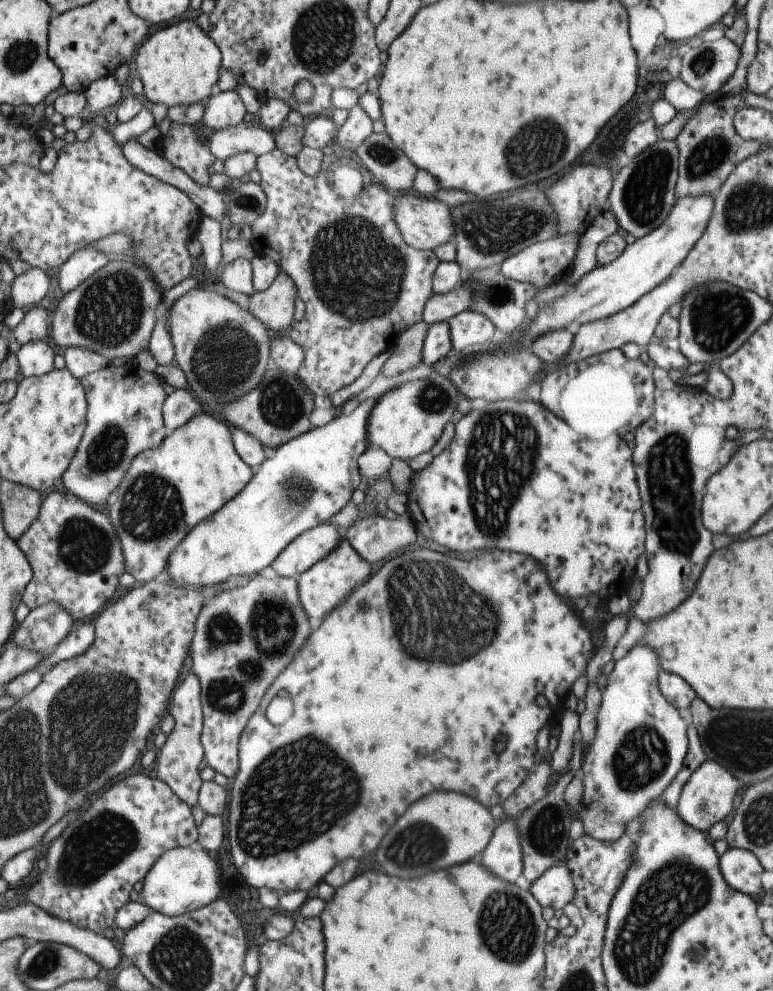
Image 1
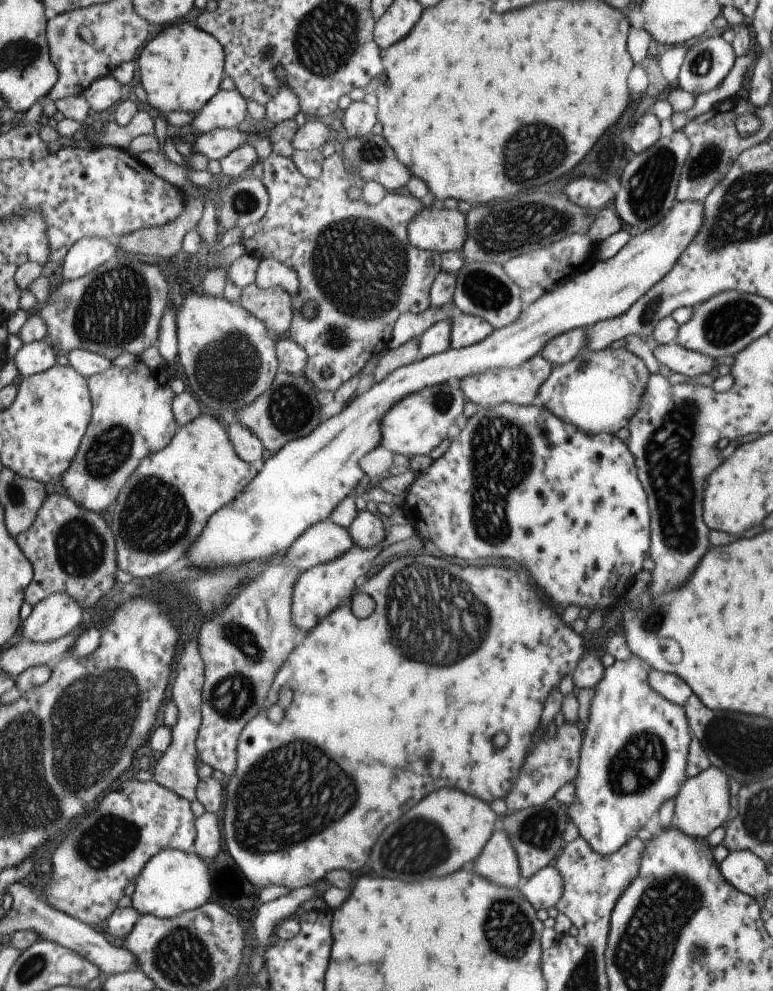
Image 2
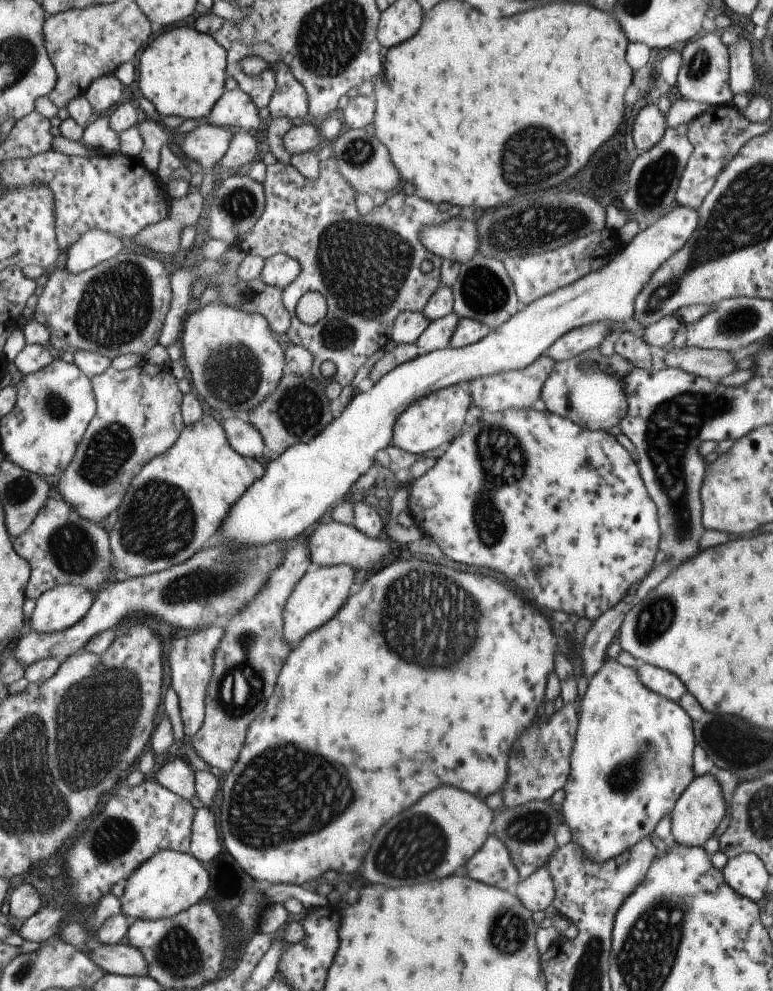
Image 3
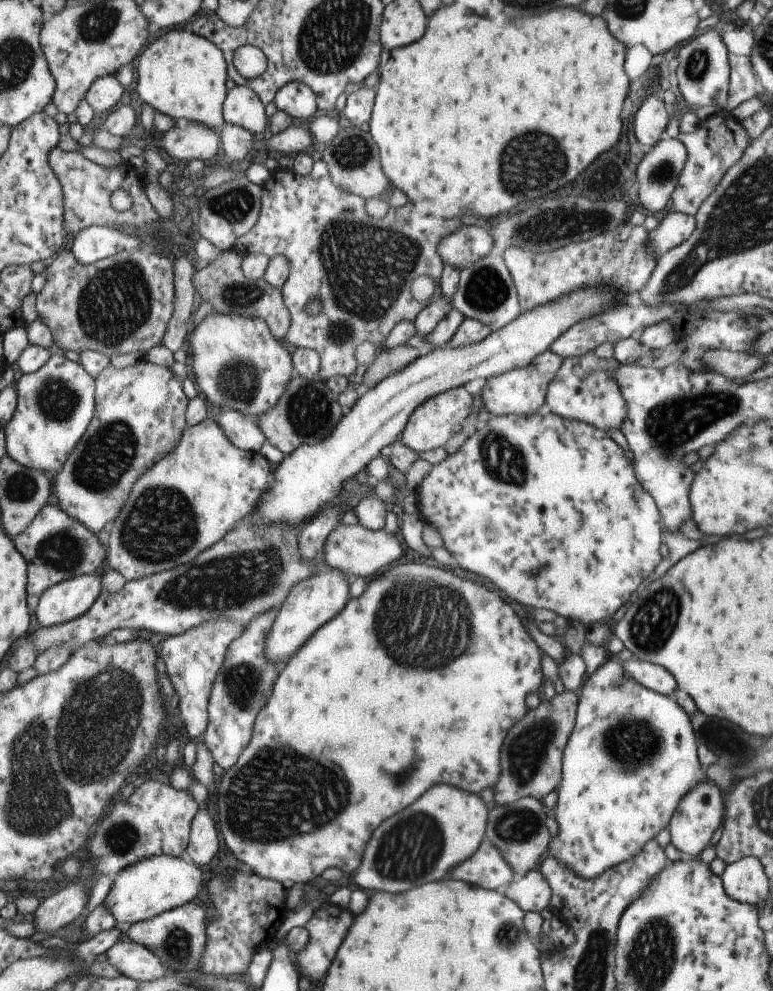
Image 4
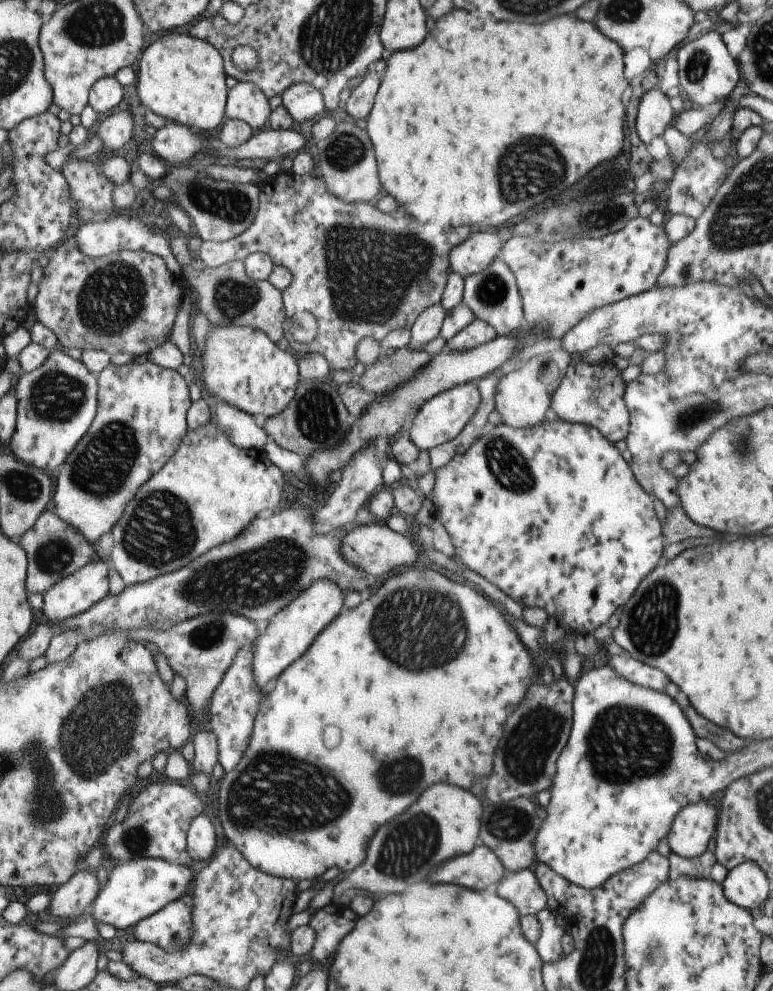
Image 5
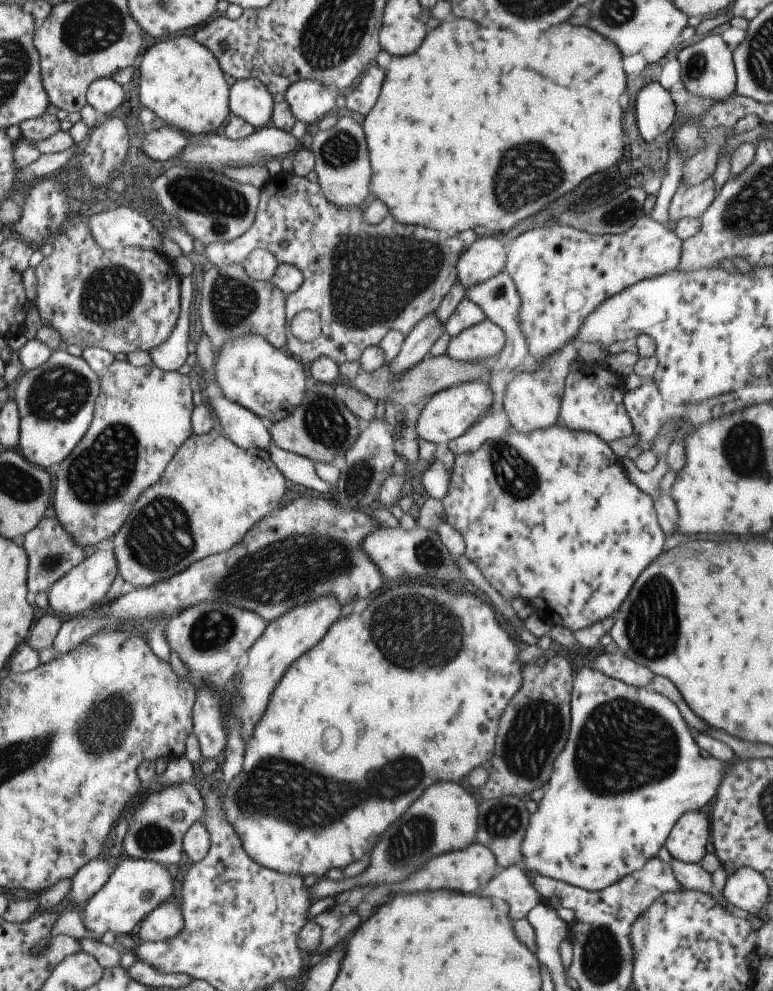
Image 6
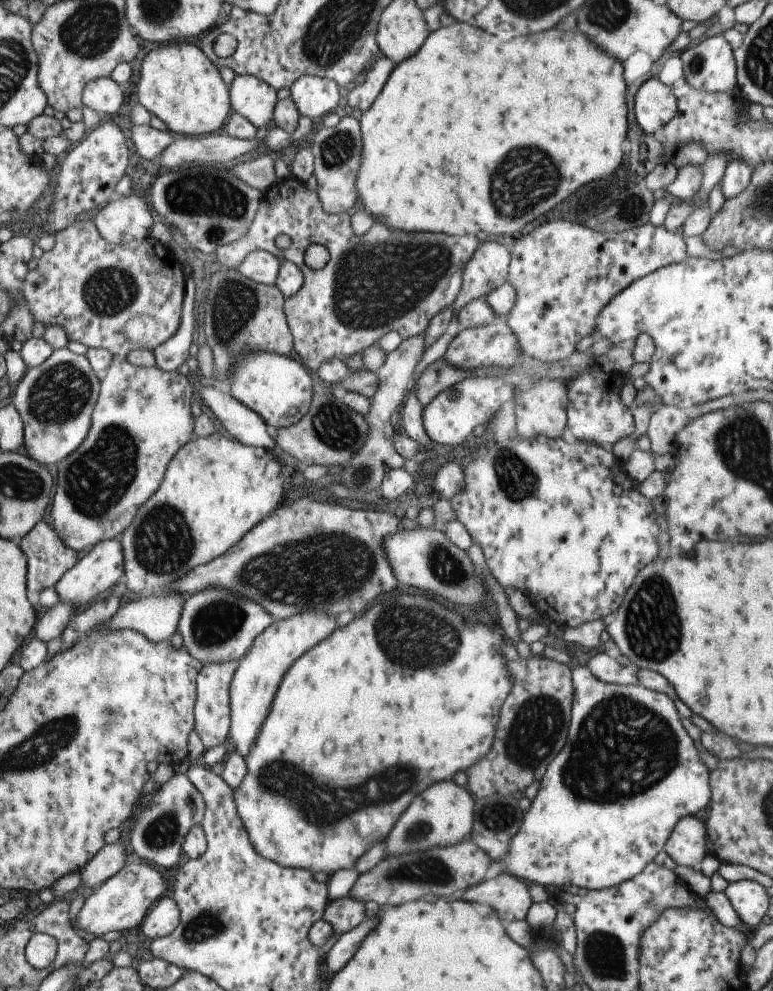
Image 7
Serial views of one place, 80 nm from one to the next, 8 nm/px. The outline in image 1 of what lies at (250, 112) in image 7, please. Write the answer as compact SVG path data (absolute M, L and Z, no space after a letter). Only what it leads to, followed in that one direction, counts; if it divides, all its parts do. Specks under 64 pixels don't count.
M220 91L217 96L209 96L204 106L201 125L217 131L238 125L245 113L245 108L234 91Z

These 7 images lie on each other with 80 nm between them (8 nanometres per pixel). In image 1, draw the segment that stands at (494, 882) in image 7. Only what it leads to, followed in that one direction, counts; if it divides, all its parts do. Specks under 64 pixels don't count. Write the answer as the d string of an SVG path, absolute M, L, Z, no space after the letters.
M563 862L549 867L527 890L541 908L563 908L575 894L571 871Z

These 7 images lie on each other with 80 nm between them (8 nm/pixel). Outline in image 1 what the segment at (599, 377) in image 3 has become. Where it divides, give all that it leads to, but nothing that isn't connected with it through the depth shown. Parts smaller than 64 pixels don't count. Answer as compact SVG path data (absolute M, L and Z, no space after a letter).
M611 349L595 357L555 368L547 373L540 380L538 402L547 411L557 415L557 418L564 419L574 431L587 438L619 437L625 432L633 432L653 412L654 390L649 367L639 359L626 358L620 349Z

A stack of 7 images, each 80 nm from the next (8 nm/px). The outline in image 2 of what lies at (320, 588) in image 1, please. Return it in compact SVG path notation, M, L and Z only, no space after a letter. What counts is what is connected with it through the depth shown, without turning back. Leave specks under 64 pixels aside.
M355 545L349 547L340 557L329 562L312 566L298 574L290 598L292 623L298 630L309 632L324 616L339 605L347 603L355 590L355 578L367 574L373 558L378 553L375 548L360 549Z

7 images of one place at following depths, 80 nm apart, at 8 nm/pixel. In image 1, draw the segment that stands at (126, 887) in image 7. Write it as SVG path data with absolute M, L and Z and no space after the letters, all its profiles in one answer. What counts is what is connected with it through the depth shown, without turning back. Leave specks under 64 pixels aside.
M201 846L177 847L164 852L142 878L142 901L151 911L175 916L203 909L210 902L220 898L219 866L215 855L209 854Z

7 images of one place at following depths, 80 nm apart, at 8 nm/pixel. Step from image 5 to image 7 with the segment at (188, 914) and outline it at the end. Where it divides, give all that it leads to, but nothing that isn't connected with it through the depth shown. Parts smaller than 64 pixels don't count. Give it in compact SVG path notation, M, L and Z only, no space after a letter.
M159 898L157 905L149 910L144 922L141 922L141 932L151 939L168 936L179 925L180 913L172 898Z

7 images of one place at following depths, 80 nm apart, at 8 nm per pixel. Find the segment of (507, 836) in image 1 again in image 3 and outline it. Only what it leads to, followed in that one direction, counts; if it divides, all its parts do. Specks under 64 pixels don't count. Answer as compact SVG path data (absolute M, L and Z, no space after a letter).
M493 833L489 834L481 848L464 864L461 870L467 870L467 876L473 880L508 891L511 891L521 879L517 869L513 866L507 847Z

